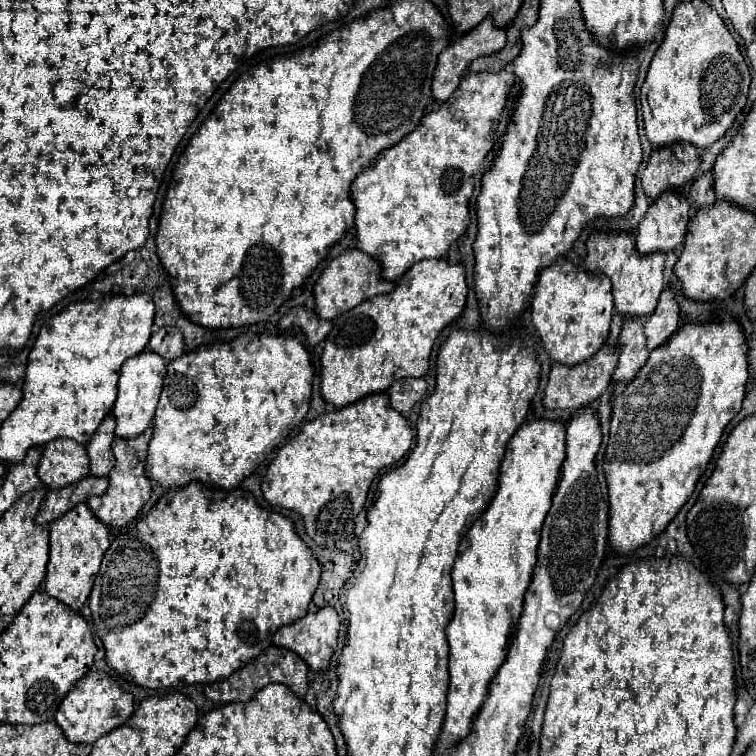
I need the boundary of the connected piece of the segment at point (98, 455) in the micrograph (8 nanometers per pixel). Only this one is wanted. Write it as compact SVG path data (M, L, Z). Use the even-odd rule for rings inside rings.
M108 415L102 421L102 425L96 429L90 443L86 445L88 459L90 459L90 475L94 477L106 477L112 469L114 457L110 447L114 441L114 427L116 427L116 421L112 415Z

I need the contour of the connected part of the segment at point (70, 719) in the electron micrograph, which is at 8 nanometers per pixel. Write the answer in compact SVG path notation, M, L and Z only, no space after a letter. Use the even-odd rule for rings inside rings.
M96 669L88 671L64 697L64 701L58 707L56 723L72 743L94 743L98 737L110 733L112 729L124 725L130 715L134 713L134 699L130 693L122 691L120 685L110 679L106 673L100 673Z

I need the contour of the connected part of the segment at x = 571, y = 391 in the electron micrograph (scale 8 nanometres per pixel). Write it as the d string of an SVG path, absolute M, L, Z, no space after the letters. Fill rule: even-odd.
M604 343L604 347L596 355L592 355L588 361L582 361L574 367L554 363L552 371L550 371L550 377L548 377L548 385L546 385L544 405L548 409L564 409L564 411L570 411L570 413L580 409L580 407L590 405L610 385L610 379L612 379L612 373L616 369L616 365L618 365L618 347L608 345L608 343Z

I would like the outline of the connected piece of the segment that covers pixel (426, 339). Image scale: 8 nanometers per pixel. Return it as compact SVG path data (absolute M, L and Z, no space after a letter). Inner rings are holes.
M424 259L414 263L402 279L396 283L396 289L388 295L378 295L360 303L358 307L338 315L332 321L332 331L326 337L324 351L320 357L320 393L326 403L334 403L334 407L346 407L362 397L372 393L386 391L394 381L404 377L424 377L428 371L428 359L432 353L432 345L438 333L456 319L466 303L466 281L464 281L464 265L450 265L446 259Z

